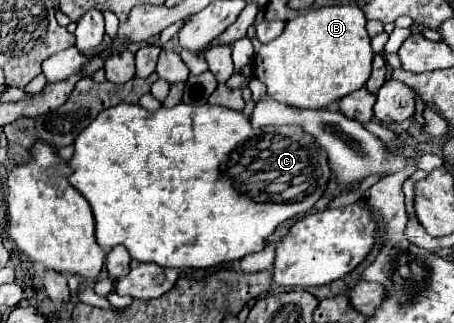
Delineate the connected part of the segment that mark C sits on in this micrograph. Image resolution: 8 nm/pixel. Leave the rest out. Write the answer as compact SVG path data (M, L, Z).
M119 104L109 110L103 110L75 140L75 156L69 160L69 166L73 168L73 176L69 178L71 186L75 186L85 200L91 204L95 214L95 236L97 244L103 248L113 248L123 244L131 258L139 262L155 262L159 266L169 268L199 268L199 270L211 270L219 268L223 264L231 264L241 260L247 254L261 252L265 248L265 240L275 232L275 228L289 220L295 214L301 214L305 210L311 210L315 202L325 194L327 182L331 180L333 170L329 170L329 162L325 158L325 150L317 146L317 140L311 134L303 134L301 126L265 126L253 130L249 116L243 112L235 112L221 106L189 106L189 104L177 104L173 108L161 106L157 112L149 112L141 108L139 104Z

